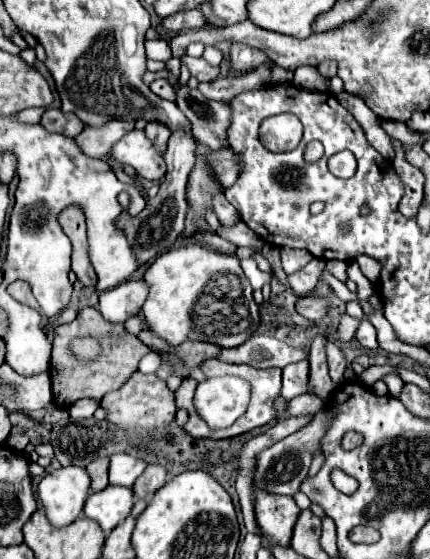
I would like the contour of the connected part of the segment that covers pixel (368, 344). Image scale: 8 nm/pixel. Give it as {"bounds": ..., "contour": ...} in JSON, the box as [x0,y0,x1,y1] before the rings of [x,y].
{"bounds":[355,318,379,348],"contour":[[[367,318],[361,320],[361,324],[359,324],[357,332],[355,332],[355,338],[357,338],[357,342],[359,342],[361,346],[365,346],[365,348],[379,348],[377,336],[375,336],[375,328],[373,328],[373,324],[371,324]]]}

